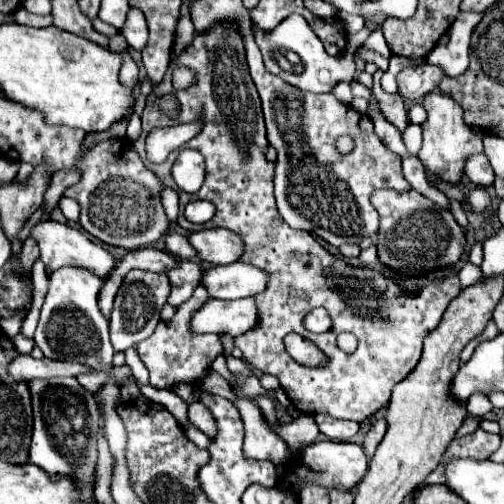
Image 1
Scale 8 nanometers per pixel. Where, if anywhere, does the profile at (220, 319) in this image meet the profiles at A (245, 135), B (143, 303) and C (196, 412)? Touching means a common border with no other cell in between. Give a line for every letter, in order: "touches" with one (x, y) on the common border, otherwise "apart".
A: touches (257, 319)
B: apart
C: apart

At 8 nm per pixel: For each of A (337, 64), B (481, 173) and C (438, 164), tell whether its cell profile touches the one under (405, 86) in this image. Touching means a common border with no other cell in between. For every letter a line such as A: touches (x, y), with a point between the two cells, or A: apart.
A: apart
B: apart
C: touches (428, 94)

